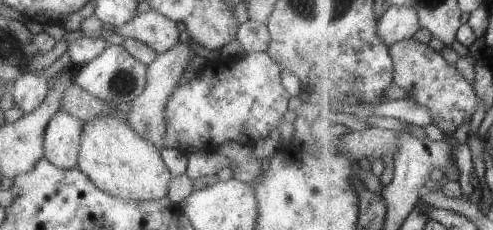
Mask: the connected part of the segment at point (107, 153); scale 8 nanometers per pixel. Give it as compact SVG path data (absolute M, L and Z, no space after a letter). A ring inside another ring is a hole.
M100 115L83 122L77 167L102 191L125 201L155 201L167 196L170 171L162 162L159 150L148 141L140 138L132 127L118 117Z

